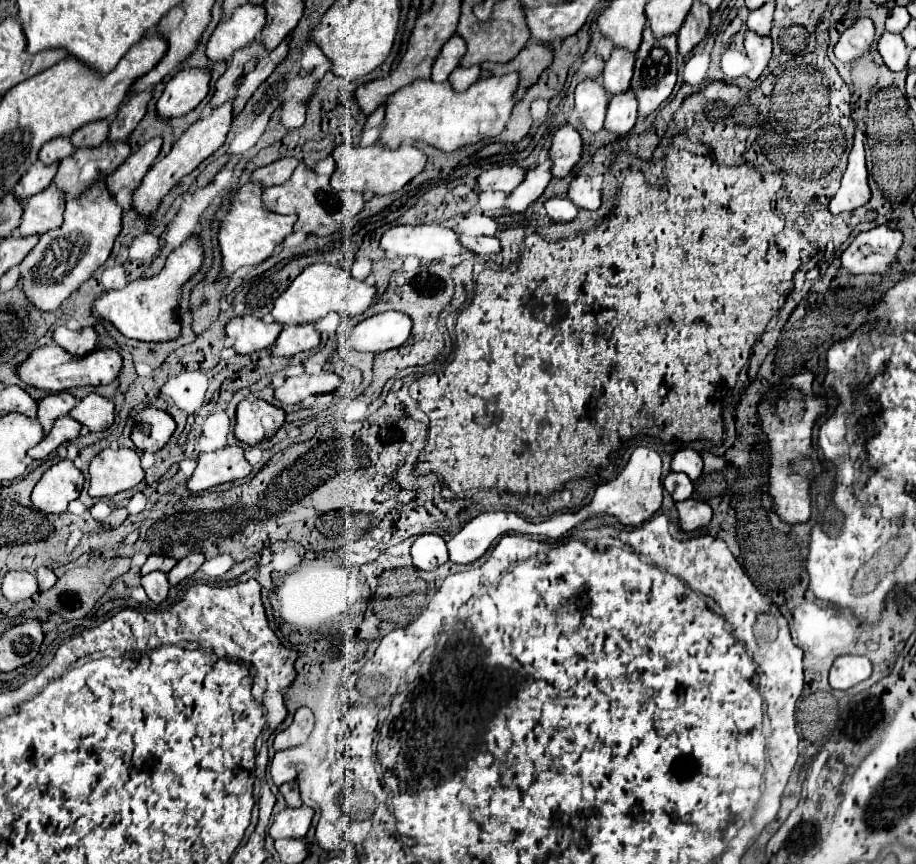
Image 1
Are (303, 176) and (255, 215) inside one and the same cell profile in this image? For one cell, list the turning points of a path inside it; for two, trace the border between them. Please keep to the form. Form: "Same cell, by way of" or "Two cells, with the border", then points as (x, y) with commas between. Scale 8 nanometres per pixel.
Two cells, with the border (266, 188), (263, 198), (267, 210), (273, 211), (273, 214), (293, 214), (297, 216), (293, 232)

